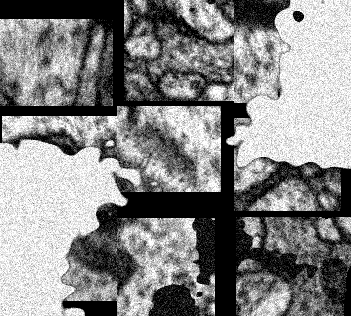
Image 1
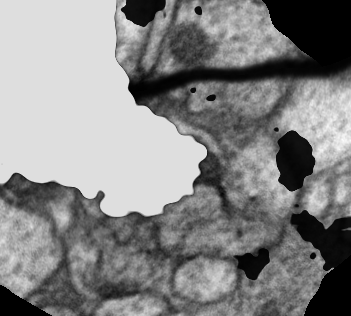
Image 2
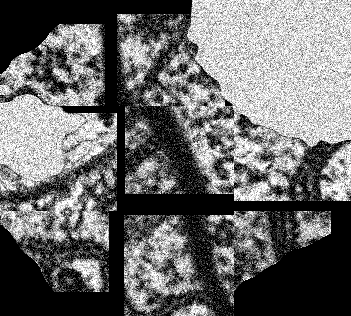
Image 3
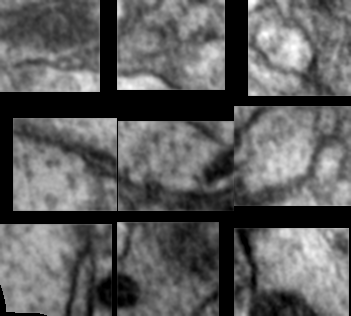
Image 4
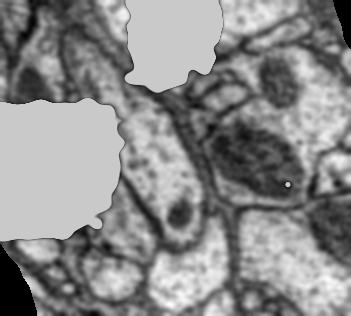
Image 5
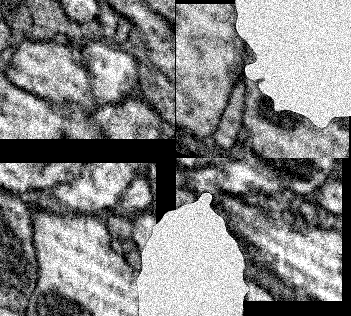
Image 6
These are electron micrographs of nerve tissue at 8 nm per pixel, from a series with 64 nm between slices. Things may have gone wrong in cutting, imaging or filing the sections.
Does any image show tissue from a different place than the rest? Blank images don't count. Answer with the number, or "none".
3

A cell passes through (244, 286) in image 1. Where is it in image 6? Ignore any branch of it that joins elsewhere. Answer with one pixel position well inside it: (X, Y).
(112, 74)

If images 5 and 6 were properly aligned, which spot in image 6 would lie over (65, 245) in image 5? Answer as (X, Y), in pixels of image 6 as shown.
(79, 25)

